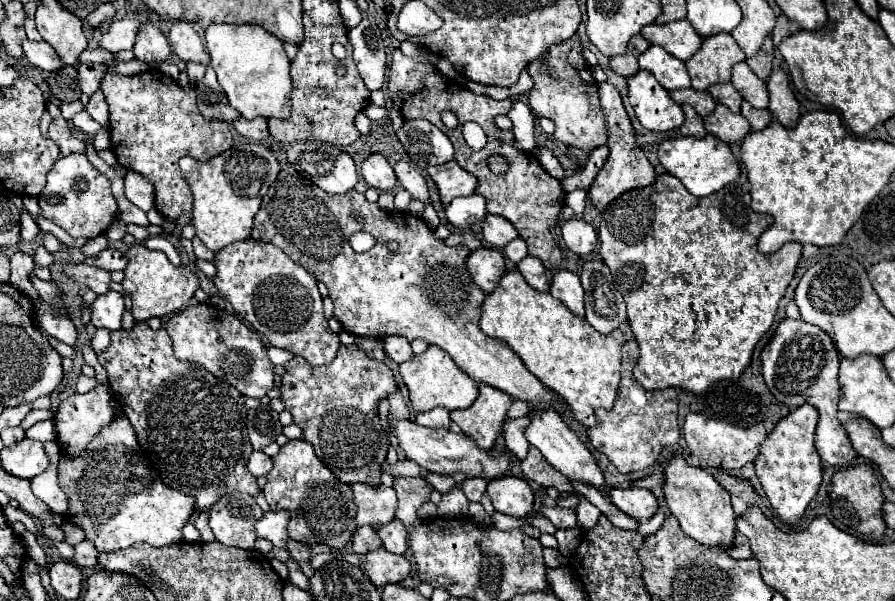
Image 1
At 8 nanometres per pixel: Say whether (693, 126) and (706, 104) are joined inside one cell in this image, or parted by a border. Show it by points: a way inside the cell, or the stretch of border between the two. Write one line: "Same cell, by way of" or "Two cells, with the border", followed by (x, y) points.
Two cells, with the border (681, 106), (685, 104), (692, 106), (693, 110), (696, 110), (696, 113), (700, 115), (701, 118), (703, 118)

